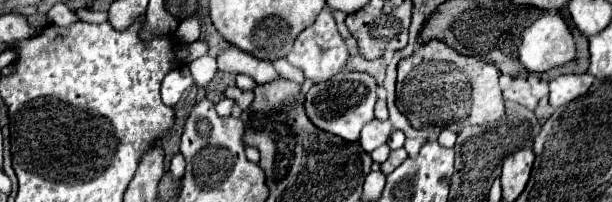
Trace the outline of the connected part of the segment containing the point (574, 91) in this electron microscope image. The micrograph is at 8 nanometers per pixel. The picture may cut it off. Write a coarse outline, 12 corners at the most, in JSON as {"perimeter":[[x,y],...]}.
{"perimeter":[[566,74],[550,82],[550,104],[558,108],[592,86],[590,74]]}

